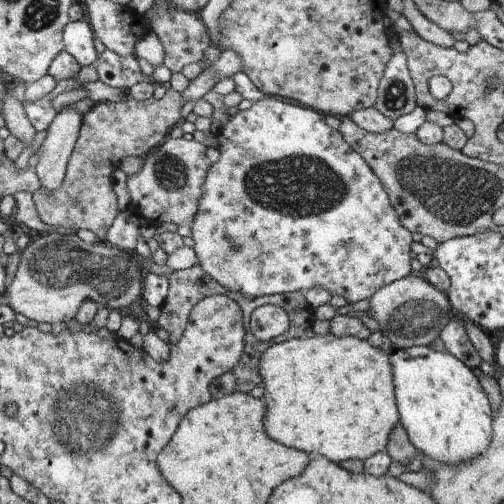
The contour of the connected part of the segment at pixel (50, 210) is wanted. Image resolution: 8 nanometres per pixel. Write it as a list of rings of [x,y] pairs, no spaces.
[[[167,90],[160,99],[138,101],[129,97],[126,102],[100,102],[83,116],[77,144],[67,162],[62,184],[54,192],[40,188],[33,192],[36,212],[42,222],[73,230],[90,230],[105,241],[117,218],[116,192],[112,190],[112,172],[120,160],[135,156],[144,158],[164,142],[169,131],[181,123],[187,103],[182,94]]]

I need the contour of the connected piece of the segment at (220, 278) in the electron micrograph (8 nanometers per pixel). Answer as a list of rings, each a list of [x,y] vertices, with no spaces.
[[[270,95],[255,103],[250,110],[238,111],[234,114],[213,138],[213,143],[220,151],[220,160],[214,163],[213,169],[210,170],[210,176],[205,182],[205,196],[201,198],[197,214],[190,224],[192,242],[194,242],[192,248],[198,256],[198,265],[202,270],[228,290],[240,292],[246,298],[261,297],[264,294],[286,294],[296,290],[306,292],[314,286],[324,286],[332,295],[342,296],[347,303],[366,300],[374,296],[383,286],[410,275],[412,233],[400,224],[400,219],[390,204],[390,198],[374,171],[358,152],[346,144],[342,134],[326,123],[325,114]]]

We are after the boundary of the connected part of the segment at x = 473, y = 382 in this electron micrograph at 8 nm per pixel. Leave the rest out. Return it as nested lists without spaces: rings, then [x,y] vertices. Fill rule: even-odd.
[[[429,345],[395,348],[389,352],[389,356],[400,423],[419,455],[449,467],[460,462],[466,464],[486,452],[492,438],[493,413],[479,379],[467,364],[449,352],[438,352]]]

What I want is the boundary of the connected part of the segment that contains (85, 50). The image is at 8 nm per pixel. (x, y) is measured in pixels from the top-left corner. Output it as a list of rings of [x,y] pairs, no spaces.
[[[85,19],[70,22],[64,34],[66,52],[73,56],[80,66],[92,65],[98,54],[94,45],[95,31],[89,21]]]

